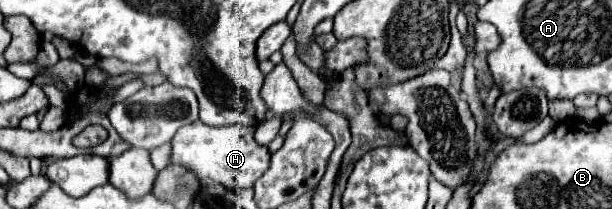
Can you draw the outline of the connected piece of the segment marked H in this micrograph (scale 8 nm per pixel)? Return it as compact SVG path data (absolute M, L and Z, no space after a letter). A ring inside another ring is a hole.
M197 120L195 124L183 126L175 134L171 148L171 164L185 166L201 180L211 178L213 182L219 182L225 188L233 188L233 190L251 188L253 182L267 170L271 156L269 148L259 144L253 134L255 134L253 126L239 126L239 124L207 126L201 120ZM207 162L213 162L213 166L209 168Z

